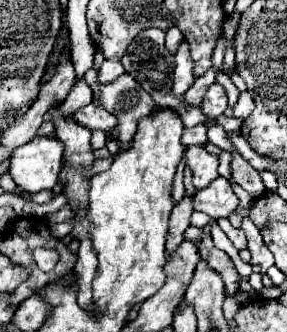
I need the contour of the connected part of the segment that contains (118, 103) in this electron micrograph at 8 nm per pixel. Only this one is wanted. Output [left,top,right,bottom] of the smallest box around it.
[86,70,156,144]

